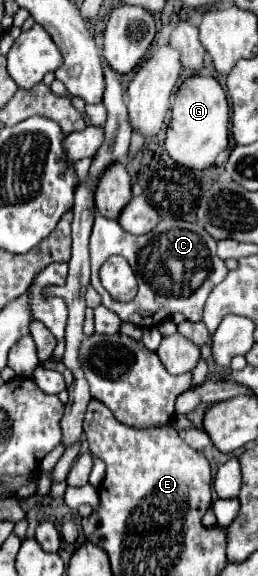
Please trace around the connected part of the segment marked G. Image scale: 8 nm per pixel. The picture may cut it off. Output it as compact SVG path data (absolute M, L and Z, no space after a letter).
M188 76L176 92L172 106L172 120L166 132L168 154L188 168L208 168L214 164L216 156L228 146L228 100L216 78Z

